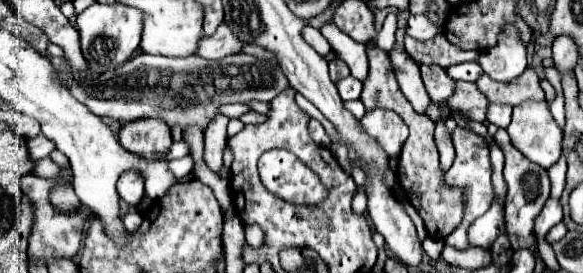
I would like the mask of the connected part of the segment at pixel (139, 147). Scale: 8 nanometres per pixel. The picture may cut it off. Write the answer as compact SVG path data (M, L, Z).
M160 119L124 123L120 129L120 145L144 159L166 159L172 145L170 127Z

